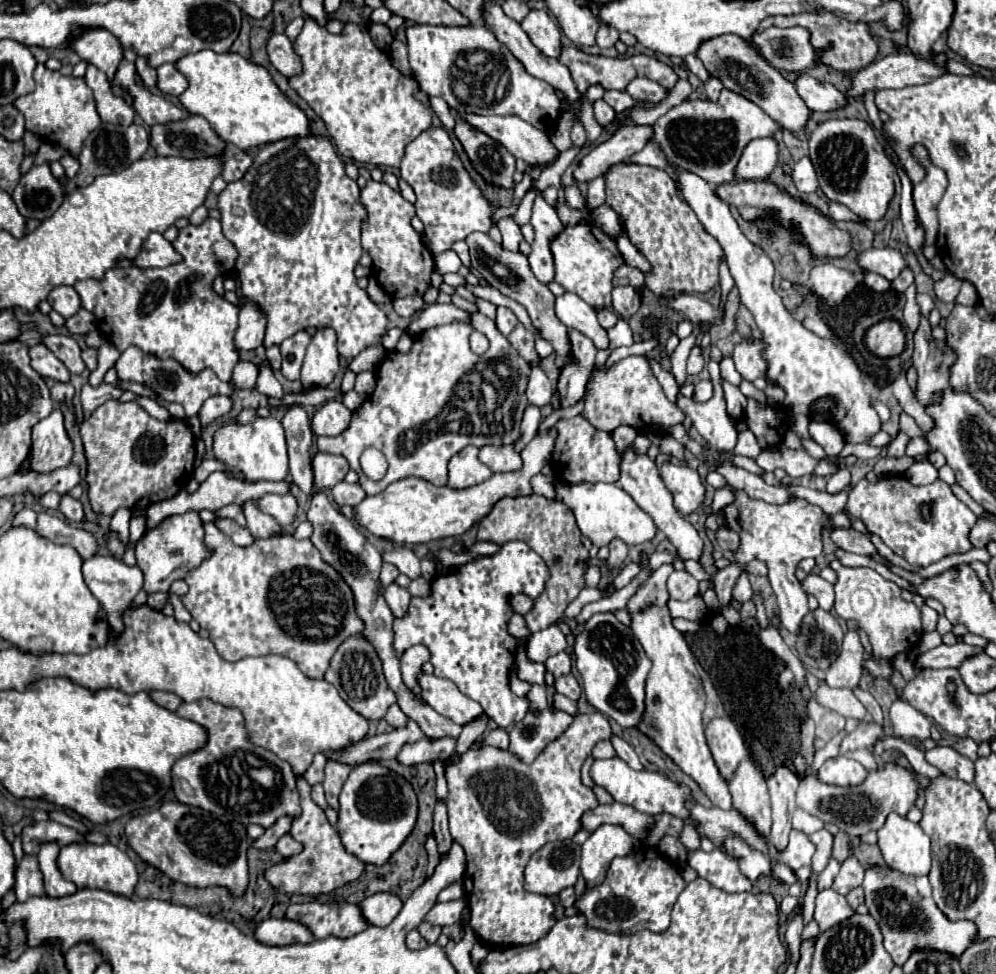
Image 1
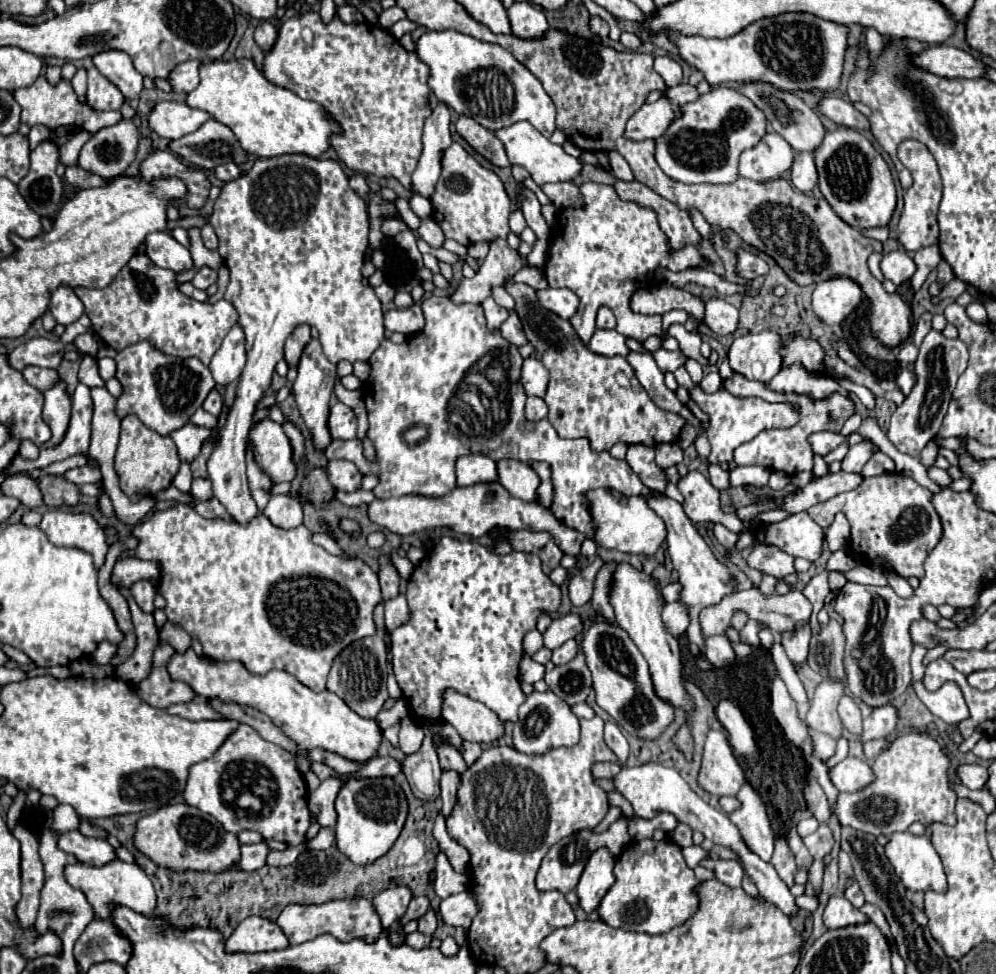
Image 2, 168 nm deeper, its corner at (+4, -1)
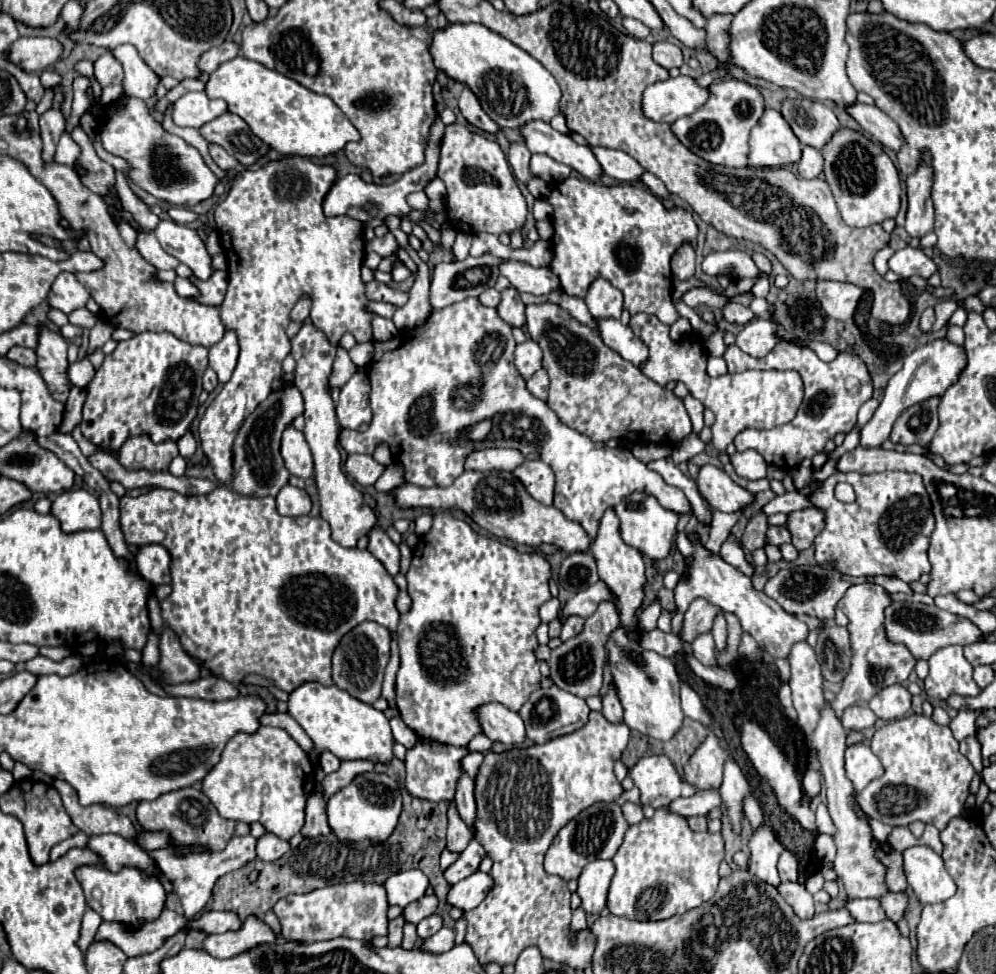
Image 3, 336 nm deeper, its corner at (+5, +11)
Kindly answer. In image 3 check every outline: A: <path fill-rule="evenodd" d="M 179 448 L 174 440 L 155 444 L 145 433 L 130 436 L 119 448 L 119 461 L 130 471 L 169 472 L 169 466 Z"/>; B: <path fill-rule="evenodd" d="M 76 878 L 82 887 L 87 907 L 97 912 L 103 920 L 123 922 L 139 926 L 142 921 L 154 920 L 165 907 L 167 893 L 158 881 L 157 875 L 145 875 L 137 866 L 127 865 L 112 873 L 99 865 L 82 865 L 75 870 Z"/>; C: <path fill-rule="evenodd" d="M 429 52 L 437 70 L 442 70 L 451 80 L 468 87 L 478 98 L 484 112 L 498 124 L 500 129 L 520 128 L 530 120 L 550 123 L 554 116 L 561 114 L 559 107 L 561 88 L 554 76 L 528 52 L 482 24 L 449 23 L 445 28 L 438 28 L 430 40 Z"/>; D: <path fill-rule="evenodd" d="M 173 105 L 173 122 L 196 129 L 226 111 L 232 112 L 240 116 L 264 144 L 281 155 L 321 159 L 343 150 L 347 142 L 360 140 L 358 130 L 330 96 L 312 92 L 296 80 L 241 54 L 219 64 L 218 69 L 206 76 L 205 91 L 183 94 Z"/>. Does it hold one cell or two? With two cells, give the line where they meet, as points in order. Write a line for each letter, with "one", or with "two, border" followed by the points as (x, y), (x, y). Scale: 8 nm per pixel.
A: one
B: one
C: one
D: two, border (205, 91), (211, 98), (220, 98), (225, 103), (227, 110)

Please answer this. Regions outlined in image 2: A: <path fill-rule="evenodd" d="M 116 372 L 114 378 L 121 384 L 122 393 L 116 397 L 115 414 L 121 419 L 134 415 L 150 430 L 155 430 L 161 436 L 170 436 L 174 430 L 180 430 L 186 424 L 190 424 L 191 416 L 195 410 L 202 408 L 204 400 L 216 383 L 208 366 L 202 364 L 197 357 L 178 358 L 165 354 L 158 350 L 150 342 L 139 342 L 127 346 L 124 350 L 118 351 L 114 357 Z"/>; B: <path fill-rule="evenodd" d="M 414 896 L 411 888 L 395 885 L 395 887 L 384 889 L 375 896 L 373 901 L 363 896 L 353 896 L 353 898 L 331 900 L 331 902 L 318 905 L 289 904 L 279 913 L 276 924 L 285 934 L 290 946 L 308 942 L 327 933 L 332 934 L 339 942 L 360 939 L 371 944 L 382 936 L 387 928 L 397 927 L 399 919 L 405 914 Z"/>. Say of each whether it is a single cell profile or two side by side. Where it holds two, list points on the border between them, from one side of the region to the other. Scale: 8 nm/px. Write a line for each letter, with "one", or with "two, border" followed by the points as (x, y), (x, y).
A: one
B: two, border (372, 901), (371, 904), (379, 916), (379, 922), (385, 930)

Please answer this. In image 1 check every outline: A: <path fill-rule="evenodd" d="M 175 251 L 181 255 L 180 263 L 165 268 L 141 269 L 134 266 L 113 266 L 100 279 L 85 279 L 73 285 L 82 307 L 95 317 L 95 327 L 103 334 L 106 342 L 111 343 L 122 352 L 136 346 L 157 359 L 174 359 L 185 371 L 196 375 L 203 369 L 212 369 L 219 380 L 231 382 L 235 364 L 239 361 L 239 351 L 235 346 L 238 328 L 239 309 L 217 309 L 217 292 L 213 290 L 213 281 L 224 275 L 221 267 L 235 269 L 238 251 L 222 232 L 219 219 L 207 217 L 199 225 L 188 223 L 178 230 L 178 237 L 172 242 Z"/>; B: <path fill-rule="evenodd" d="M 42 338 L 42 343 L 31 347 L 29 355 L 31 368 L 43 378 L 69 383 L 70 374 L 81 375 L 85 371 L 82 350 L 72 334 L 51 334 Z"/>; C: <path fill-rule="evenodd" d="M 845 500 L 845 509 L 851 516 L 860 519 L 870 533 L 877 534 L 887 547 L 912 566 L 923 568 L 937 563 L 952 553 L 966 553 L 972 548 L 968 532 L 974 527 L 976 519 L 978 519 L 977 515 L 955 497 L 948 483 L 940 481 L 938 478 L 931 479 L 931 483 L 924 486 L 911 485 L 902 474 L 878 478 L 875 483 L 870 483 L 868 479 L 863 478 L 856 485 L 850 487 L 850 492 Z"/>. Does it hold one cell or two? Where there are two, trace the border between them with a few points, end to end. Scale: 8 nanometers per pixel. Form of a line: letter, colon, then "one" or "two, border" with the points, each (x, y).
A: one
B: two, border (42, 343), (57, 358), (70, 373)
C: one

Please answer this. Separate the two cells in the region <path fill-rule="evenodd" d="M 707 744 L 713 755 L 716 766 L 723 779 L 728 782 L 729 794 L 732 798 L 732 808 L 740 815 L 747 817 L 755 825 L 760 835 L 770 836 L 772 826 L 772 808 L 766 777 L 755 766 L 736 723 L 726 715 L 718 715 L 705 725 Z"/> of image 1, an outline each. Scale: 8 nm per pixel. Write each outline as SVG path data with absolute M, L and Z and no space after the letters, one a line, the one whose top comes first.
M718 715L705 725L707 744L723 779L729 780L741 761L750 757L736 723L726 715Z
M751 756L739 763L727 782L732 808L752 821L760 835L770 836L772 808L768 785Z

